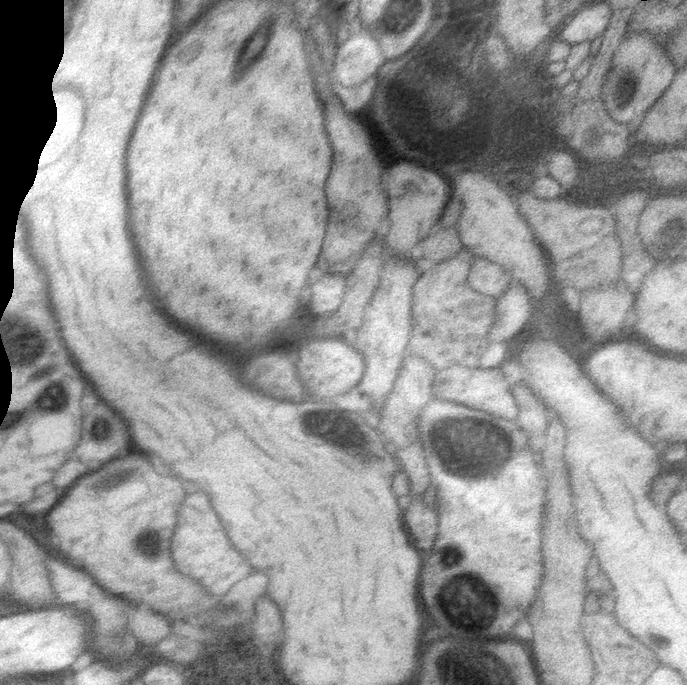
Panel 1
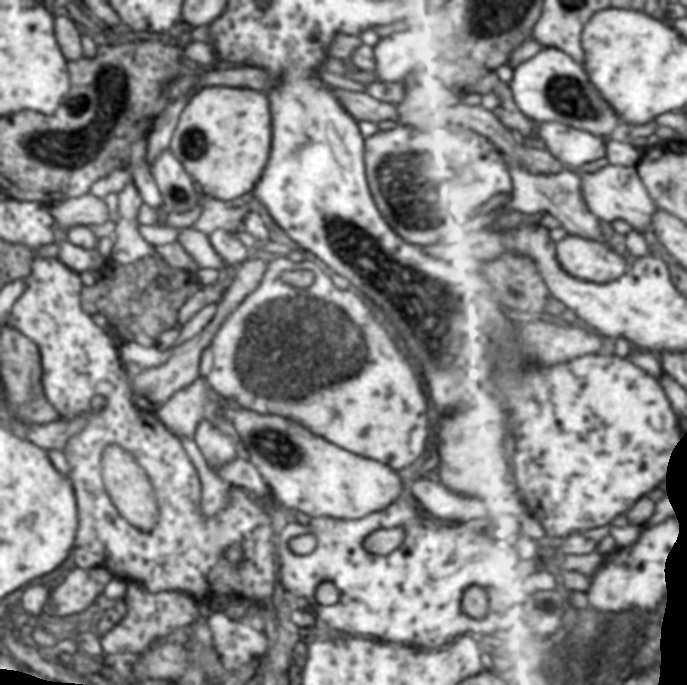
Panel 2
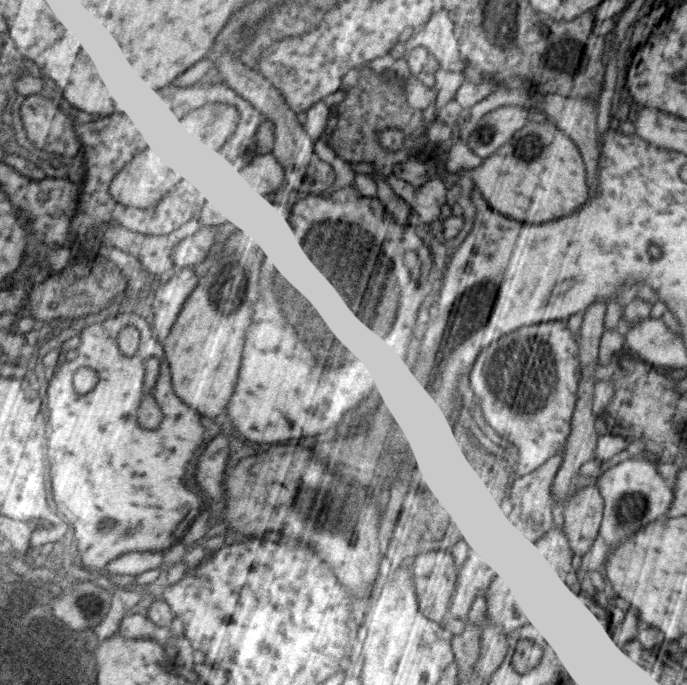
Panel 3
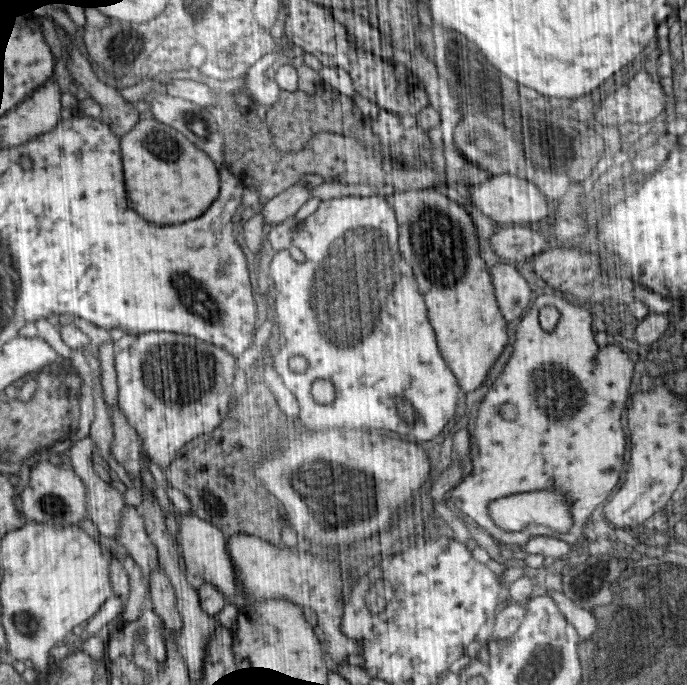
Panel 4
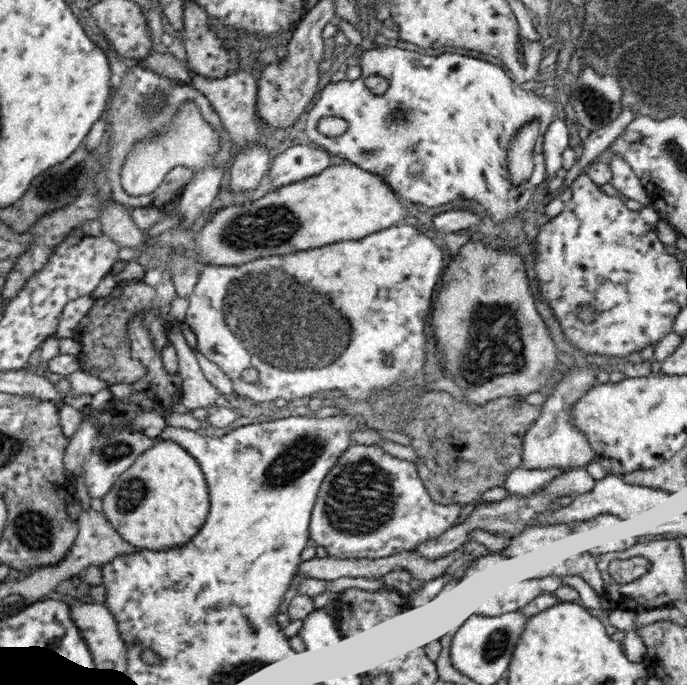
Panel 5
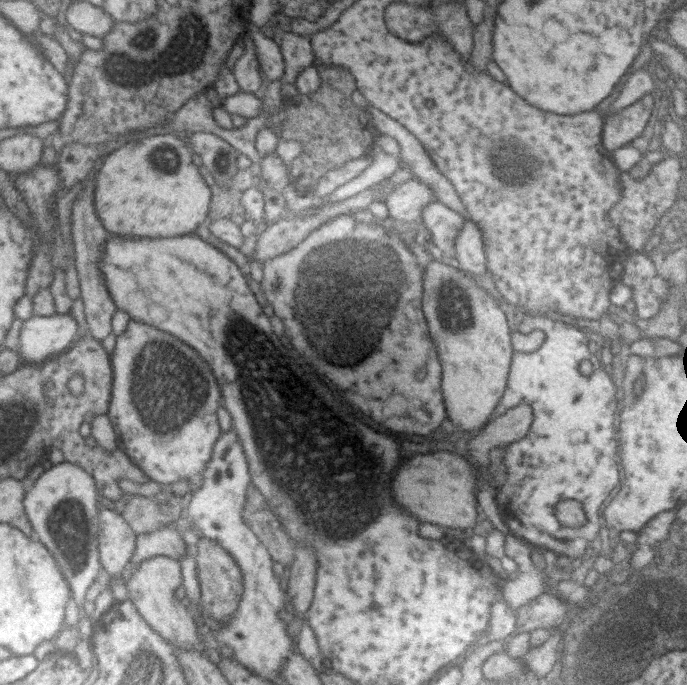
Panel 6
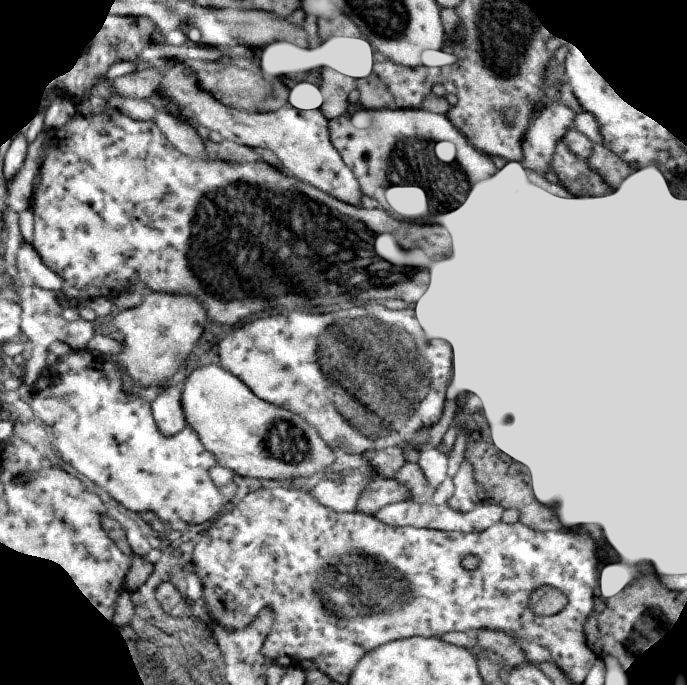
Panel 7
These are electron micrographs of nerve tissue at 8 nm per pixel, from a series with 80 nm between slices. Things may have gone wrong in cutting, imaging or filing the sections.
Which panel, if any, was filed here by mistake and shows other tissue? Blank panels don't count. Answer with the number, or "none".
1

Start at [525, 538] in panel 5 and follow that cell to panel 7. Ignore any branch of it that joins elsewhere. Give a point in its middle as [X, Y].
[254, 28]

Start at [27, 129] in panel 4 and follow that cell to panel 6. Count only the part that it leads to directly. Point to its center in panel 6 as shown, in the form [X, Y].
[22, 153]

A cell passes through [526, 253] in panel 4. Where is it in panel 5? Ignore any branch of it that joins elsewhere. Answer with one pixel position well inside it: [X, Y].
[250, 167]

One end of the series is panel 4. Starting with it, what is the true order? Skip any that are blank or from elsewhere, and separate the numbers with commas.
4, 5, 3, 2, 6, 7

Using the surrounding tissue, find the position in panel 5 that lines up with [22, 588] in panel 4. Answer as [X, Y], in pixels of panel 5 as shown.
[567, 684]

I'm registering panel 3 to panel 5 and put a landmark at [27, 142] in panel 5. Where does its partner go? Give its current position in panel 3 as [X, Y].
[198, 11]

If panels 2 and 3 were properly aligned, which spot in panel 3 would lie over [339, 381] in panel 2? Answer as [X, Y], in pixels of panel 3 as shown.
[305, 349]

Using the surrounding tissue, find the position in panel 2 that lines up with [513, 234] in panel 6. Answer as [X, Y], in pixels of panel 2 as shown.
[208, 499]

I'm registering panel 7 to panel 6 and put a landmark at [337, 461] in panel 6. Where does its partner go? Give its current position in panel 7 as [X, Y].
[257, 260]

